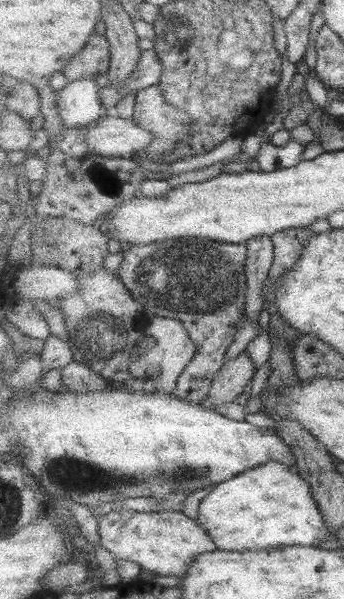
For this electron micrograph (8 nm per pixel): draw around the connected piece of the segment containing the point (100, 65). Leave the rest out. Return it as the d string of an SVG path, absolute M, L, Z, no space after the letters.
M94 32L87 46L71 60L62 73L67 81L81 81L87 77L97 79L99 75L109 73L111 60L108 38Z

